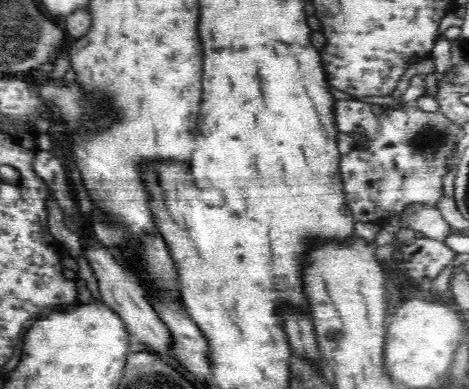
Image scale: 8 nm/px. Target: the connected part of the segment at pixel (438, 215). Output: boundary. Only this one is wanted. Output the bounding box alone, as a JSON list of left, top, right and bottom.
[401,204,452,242]

